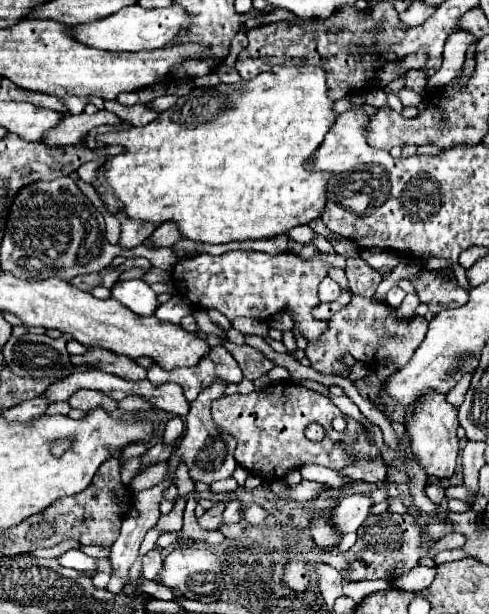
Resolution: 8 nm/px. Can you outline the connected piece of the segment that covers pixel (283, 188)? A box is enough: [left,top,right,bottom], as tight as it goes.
[97,67,337,243]

